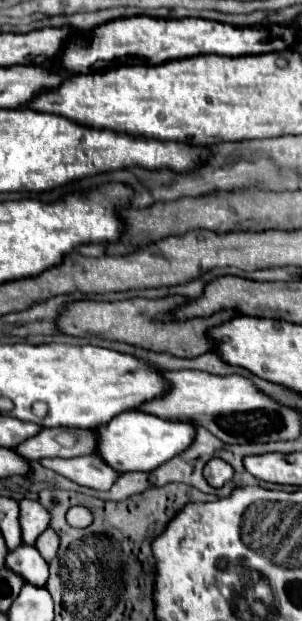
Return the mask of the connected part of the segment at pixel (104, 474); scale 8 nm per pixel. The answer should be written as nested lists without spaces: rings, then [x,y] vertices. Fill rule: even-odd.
[[[98,454],[78,458],[44,458],[44,462],[40,464],[70,478],[80,486],[88,486],[94,490],[110,490],[116,478],[120,478],[122,474],[104,464]]]

